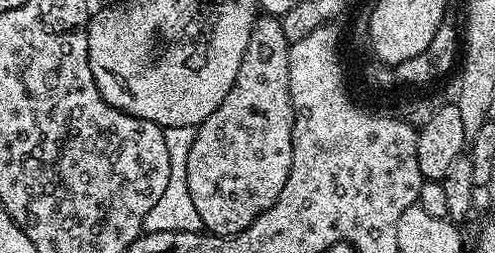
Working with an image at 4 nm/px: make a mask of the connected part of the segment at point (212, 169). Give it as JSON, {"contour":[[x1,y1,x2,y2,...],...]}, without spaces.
{"contour":[[259,16,255,20,254,30,248,39,248,51,244,51,240,71,236,71,236,83,232,83,232,91,228,91,228,95,224,95,224,103,220,103,220,107,216,107,216,111,212,111,212,115,208,115,208,119,204,119,202,124,197,126,195,142,192,143,192,149,188,154,187,187,188,191,191,192,192,202,196,205,196,212,202,220,202,229,207,233,213,233,215,237,232,237,235,233,244,231,264,211,268,211,268,207,272,207,276,203,280,191,284,191,284,183,288,179,292,167,292,151,294,150,292,147,292,127,294,126,295,112,290,98,290,88,288,87,288,51,290,50,290,43,291,41,284,35,284,27,277,16]]}

